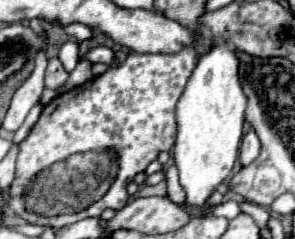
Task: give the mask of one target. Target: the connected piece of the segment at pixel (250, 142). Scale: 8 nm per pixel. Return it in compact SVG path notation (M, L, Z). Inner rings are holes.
M248 131L242 137L242 145L240 145L240 163L242 165L250 165L260 153L260 139L256 135L256 131Z

